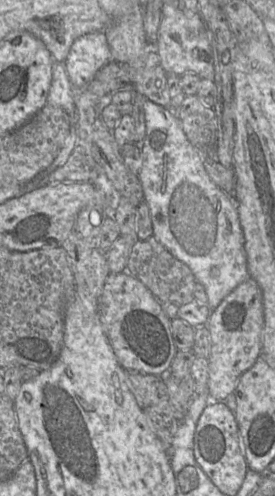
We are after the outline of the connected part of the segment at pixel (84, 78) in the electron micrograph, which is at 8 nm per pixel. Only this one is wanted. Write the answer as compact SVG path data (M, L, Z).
M96 31L74 41L64 65L72 85L84 88L110 60L111 51L106 35L104 31Z

